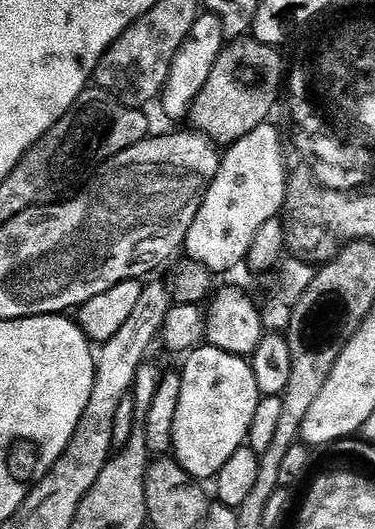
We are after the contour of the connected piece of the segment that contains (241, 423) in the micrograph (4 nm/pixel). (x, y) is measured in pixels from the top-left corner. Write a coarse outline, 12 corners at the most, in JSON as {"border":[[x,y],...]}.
{"border":[[197,347],[184,361],[171,453],[209,479],[246,444],[246,366]]}

